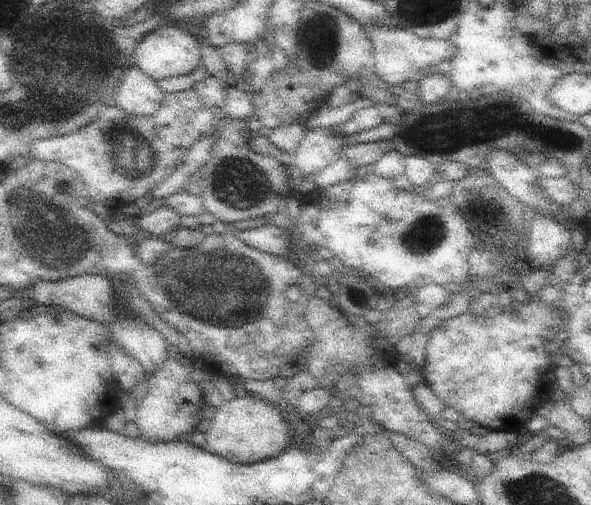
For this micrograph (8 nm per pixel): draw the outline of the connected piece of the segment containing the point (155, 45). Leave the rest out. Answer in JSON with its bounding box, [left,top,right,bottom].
[132,26,202,82]

